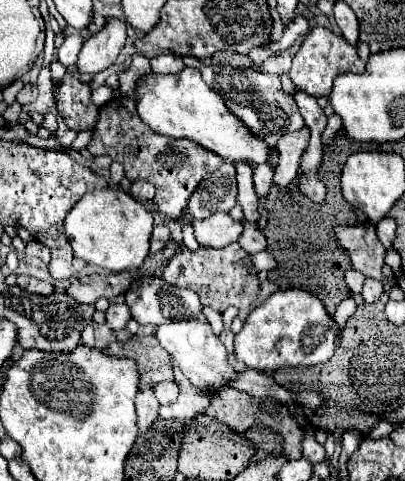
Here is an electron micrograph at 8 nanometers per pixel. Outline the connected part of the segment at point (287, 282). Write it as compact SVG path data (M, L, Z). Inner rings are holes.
M321 160L319 178L327 184L327 202L323 206L311 204L299 190L299 180L291 182L285 188L273 184L263 200L259 200L259 220L257 228L267 238L267 252L275 258L277 266L269 270L267 280L275 282L281 290L287 288L303 288L313 292L329 312L335 316L337 306L351 296L351 290L345 282L345 270L351 268L351 258L345 248L339 246L335 234L337 226L357 226L363 224L365 218L359 218L355 208L343 200L341 184L339 184L339 166Z

